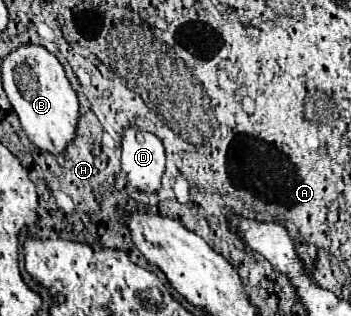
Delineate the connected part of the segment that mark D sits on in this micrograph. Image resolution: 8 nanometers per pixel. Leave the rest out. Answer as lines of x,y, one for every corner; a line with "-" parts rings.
136,126
122,130
122,170
132,188
156,192
160,188
164,164
164,146
156,134

